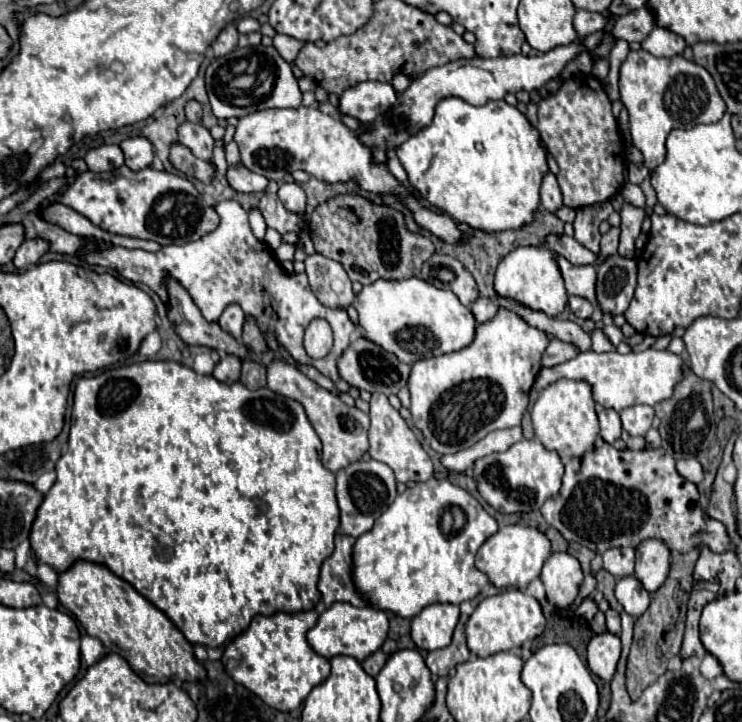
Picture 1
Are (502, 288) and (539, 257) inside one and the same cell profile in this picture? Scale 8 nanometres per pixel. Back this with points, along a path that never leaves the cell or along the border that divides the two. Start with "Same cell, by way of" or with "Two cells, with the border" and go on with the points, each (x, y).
Same cell, by way of (504, 282)

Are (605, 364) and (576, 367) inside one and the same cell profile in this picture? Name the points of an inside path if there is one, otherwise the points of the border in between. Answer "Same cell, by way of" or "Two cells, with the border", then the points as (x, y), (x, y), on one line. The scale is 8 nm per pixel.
Same cell, by way of (591, 367)

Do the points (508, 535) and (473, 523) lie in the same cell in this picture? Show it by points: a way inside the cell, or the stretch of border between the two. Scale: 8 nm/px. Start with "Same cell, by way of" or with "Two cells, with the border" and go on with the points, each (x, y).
Two cells, with the border (489, 583), (487, 575), (483, 574), (475, 566), (475, 556), (479, 548), (493, 534), (498, 532), (499, 526)

